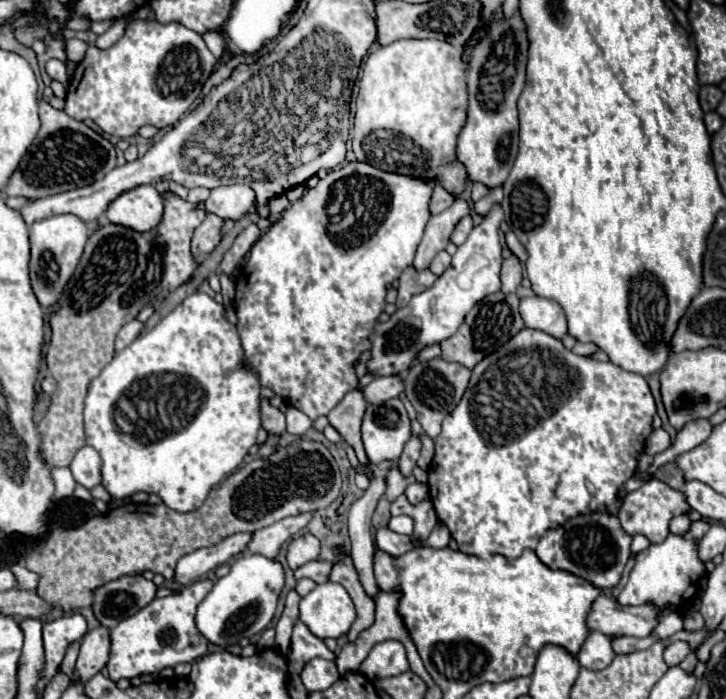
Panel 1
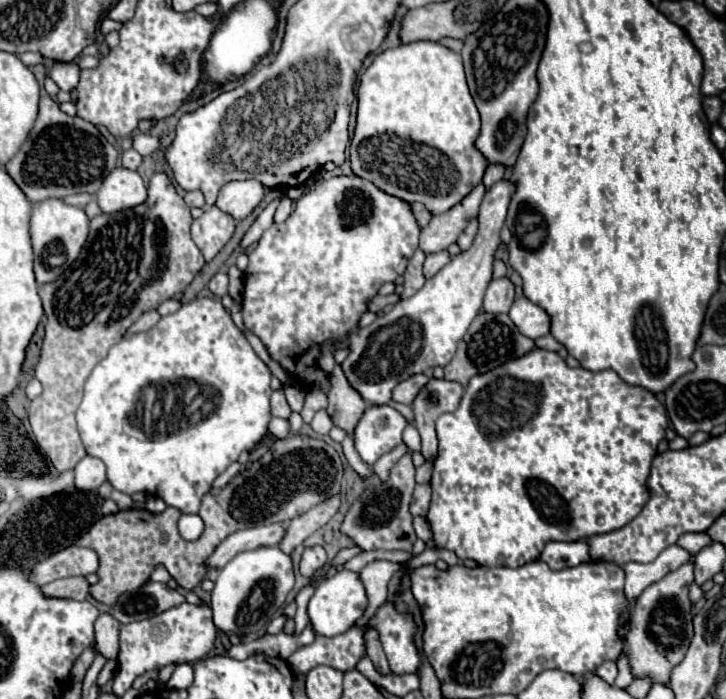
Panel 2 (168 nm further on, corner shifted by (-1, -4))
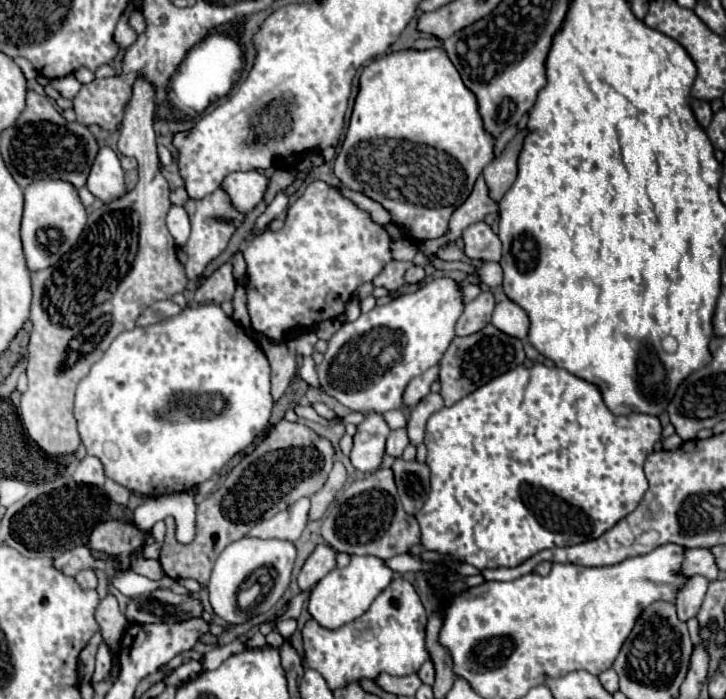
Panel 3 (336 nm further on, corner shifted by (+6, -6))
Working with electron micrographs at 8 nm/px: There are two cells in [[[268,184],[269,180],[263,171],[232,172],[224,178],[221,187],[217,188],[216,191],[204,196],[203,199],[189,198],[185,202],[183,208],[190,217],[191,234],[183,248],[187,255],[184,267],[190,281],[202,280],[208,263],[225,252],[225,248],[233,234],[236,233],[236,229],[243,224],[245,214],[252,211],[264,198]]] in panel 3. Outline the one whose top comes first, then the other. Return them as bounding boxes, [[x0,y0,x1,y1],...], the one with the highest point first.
[[221,170,269,215],[183,187,245,281]]

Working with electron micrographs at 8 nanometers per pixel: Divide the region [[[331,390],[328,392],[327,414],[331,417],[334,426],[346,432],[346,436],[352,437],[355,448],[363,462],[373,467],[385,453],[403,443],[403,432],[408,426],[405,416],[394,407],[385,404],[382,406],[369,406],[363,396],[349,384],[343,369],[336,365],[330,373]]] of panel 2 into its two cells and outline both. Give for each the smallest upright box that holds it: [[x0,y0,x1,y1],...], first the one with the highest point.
[[327,365,369,437],[352,404,408,467]]

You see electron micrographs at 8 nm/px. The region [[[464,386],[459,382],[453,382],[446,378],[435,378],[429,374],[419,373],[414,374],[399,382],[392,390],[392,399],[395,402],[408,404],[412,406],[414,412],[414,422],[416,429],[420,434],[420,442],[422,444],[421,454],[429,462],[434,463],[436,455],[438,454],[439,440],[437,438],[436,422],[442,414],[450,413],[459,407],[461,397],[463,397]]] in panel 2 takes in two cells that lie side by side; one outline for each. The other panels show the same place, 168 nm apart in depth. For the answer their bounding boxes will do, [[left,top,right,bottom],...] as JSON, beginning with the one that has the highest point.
[[392,373,429,405],[412,375,464,463]]

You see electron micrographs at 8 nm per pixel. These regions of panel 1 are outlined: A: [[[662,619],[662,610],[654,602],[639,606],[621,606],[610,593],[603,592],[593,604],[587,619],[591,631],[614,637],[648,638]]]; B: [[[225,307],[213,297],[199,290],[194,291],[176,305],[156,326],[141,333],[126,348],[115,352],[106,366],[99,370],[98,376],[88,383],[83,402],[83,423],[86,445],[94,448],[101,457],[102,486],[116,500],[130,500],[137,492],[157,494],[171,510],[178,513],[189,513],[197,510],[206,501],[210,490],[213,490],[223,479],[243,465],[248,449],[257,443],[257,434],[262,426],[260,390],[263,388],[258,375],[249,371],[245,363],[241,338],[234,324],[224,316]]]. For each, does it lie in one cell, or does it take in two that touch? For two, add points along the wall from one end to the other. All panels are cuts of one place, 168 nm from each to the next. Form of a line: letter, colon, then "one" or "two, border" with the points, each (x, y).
A: one
B: one

